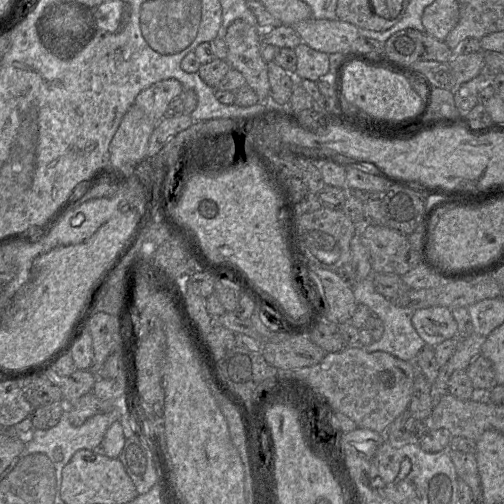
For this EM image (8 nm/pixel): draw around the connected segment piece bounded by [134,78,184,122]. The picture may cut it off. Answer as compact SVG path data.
M161 80L142 90L134 105L142 109L154 122L158 122L166 116L169 103L183 91L184 88L178 80Z

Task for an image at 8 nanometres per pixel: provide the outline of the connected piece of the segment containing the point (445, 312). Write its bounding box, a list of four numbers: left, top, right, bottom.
[412,306,457,347]

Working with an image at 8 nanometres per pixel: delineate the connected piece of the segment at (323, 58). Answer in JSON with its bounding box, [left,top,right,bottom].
[294,43,332,82]

